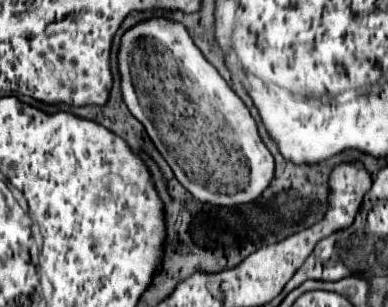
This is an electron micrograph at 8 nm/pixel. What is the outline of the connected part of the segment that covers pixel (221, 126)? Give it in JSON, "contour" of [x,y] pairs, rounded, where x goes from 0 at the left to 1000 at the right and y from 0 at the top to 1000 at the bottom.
{"contour":[[[430,55],[358,68],[312,114],[302,199],[322,342],[363,401],[363,362],[379,375],[389,453],[503,648],[595,674],[668,642],[693,609],[709,518],[678,472],[642,355],[523,186],[466,75]]]}

